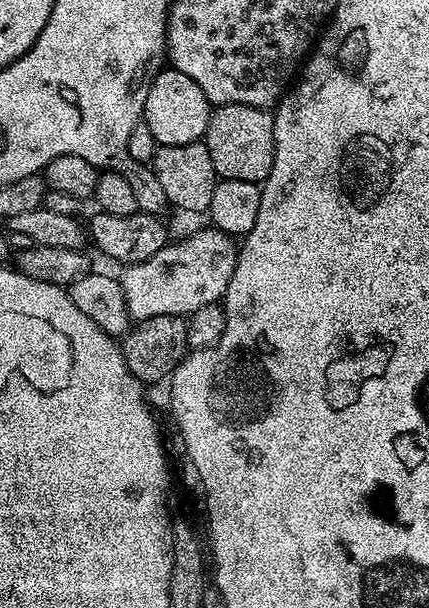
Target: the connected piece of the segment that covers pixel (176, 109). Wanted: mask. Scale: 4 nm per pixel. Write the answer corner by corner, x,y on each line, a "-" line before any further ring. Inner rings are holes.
167,66
155,75
149,86
149,95
145,98
141,122
149,126
156,145
198,144
207,135
212,111
213,106
205,98
205,90
201,90
201,86
193,82
193,78
189,78
189,74
181,74
181,70

